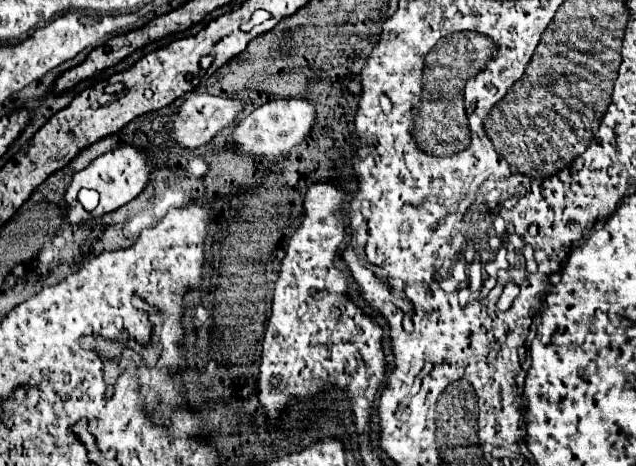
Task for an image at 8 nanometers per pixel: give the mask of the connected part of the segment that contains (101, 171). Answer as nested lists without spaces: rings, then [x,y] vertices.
[[[121,145],[101,157],[97,157],[89,167],[85,167],[83,171],[75,173],[73,179],[71,179],[71,185],[67,187],[67,193],[65,193],[65,201],[69,205],[69,211],[67,211],[67,219],[69,223],[81,223],[81,221],[87,221],[89,219],[89,213],[85,211],[85,207],[79,203],[77,199],[77,193],[81,187],[89,187],[89,189],[97,189],[99,193],[99,205],[95,207],[93,211],[93,217],[101,217],[103,213],[109,213],[109,211],[115,211],[119,209],[121,205],[129,203],[131,199],[135,199],[149,183],[149,175],[155,171],[155,165],[147,165],[145,161],[145,155],[141,155],[139,147],[135,145]]]

